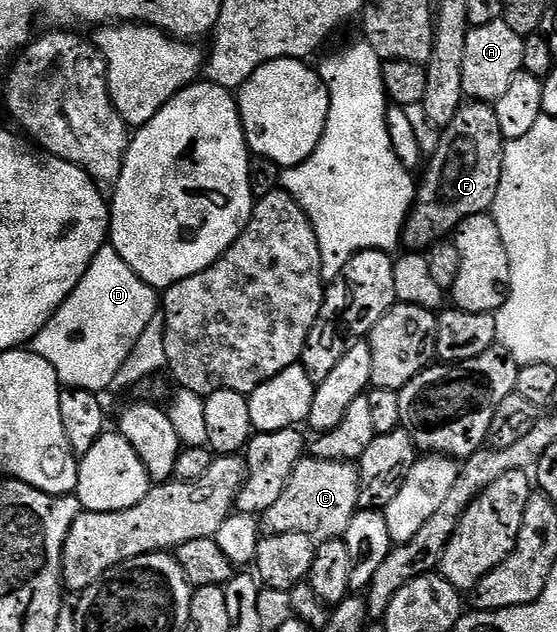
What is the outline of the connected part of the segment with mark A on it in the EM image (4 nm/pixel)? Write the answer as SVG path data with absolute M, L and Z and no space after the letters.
M494 20L485 26L477 26L468 31L465 38L465 58L461 62L461 78L463 79L463 95L475 102L494 102L509 90L513 78L523 71L523 42L524 37L507 25L503 20Z

